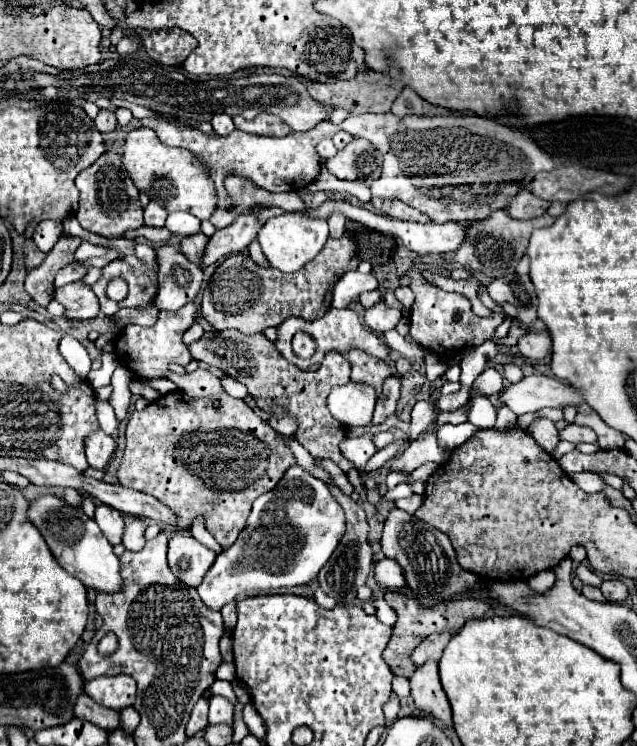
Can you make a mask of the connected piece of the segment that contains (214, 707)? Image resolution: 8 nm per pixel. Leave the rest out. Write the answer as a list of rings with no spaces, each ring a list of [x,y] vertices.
[[[223,696],[209,698],[209,724],[233,724],[233,706]]]

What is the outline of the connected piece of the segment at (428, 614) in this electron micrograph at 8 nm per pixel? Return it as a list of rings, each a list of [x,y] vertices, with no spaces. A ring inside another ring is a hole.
[[[385,592],[385,600],[397,612],[397,624],[393,626],[393,636],[383,652],[383,658],[389,664],[393,674],[405,676],[405,678],[411,678],[415,672],[415,666],[409,660],[409,654],[413,652],[415,646],[421,644],[423,638],[427,638],[433,632],[457,632],[465,624],[465,620],[483,618],[487,614],[487,610],[491,608],[485,600],[475,600],[475,598],[451,600],[451,602],[441,602],[433,608],[423,608],[415,598],[409,598],[409,596],[399,594],[399,592]]]

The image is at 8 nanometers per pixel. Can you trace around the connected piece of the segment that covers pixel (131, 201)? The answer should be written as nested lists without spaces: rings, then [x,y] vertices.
[[[109,150],[95,164],[85,168],[77,178],[75,186],[79,190],[79,210],[75,218],[89,232],[101,234],[105,238],[123,238],[125,232],[143,226],[143,208],[139,206],[139,190],[131,178],[121,170],[121,158],[117,152]]]

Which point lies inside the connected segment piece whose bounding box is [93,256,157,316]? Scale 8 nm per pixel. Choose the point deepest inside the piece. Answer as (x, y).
(141, 290)

